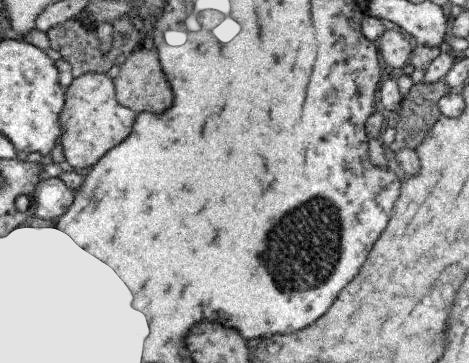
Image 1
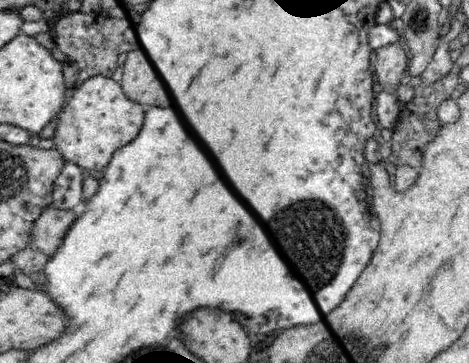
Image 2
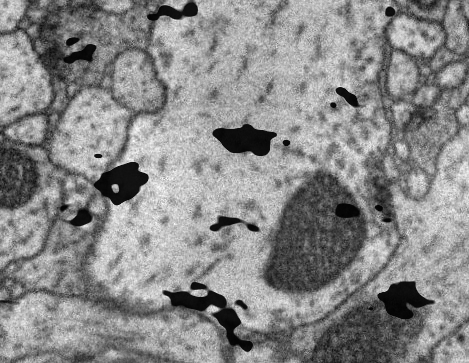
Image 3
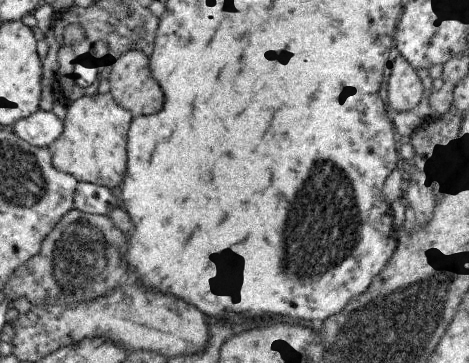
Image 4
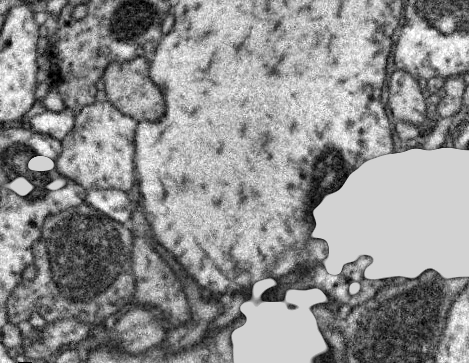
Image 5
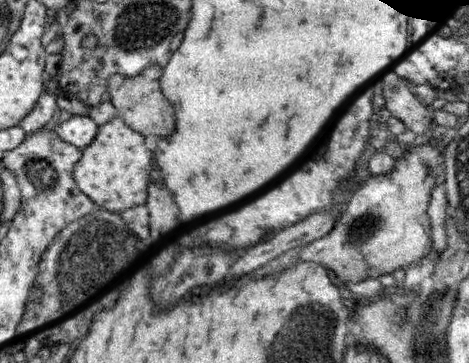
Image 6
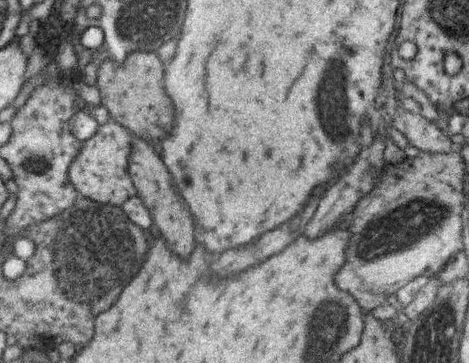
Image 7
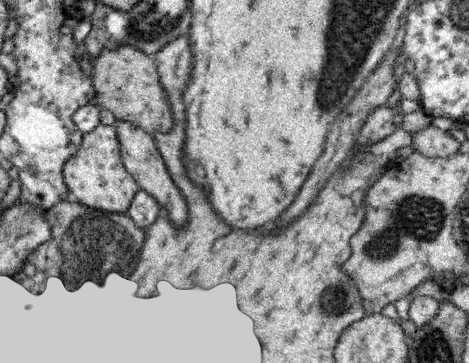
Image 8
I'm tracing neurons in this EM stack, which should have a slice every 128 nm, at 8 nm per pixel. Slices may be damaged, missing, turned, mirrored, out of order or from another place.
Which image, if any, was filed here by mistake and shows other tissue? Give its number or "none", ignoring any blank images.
none

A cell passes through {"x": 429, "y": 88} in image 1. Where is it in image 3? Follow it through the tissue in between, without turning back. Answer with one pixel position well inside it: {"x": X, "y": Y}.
{"x": 436, "y": 126}

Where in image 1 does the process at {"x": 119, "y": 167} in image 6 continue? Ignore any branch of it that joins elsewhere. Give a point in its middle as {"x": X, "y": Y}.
{"x": 92, "y": 122}

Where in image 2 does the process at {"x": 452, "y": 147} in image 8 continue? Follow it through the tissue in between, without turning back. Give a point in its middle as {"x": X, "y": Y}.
{"x": 391, "y": 62}

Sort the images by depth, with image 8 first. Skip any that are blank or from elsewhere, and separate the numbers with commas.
8, 7, 6, 5, 4, 3, 2, 1

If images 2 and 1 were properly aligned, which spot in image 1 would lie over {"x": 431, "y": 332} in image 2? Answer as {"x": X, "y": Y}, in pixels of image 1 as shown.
{"x": 439, "y": 325}

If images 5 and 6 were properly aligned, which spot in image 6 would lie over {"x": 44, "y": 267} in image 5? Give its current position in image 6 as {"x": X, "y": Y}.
{"x": 53, "y": 287}

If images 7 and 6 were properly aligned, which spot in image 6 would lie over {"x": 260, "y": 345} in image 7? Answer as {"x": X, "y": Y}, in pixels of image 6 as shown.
{"x": 248, "y": 329}

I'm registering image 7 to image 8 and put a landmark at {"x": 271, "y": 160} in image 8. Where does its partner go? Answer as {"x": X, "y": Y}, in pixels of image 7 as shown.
{"x": 271, "y": 157}

